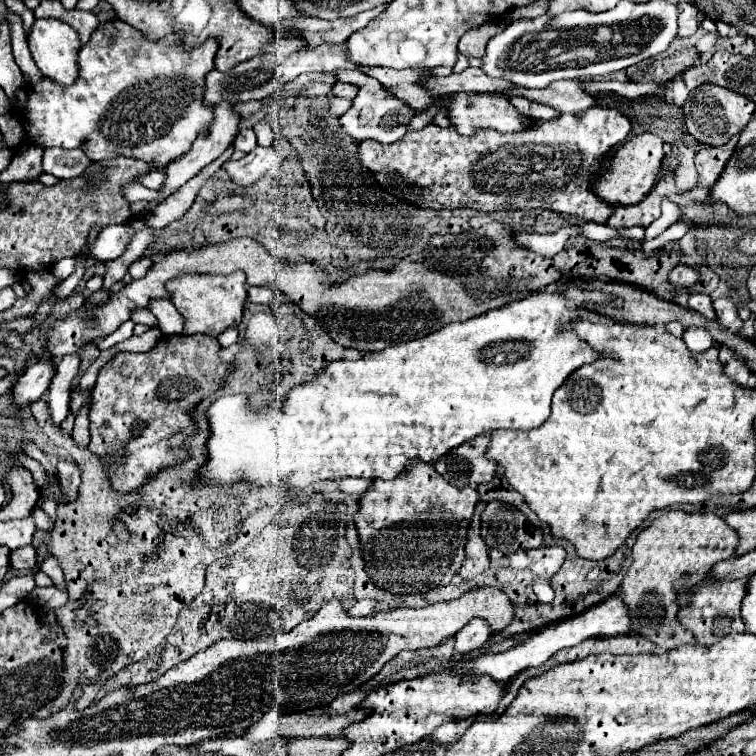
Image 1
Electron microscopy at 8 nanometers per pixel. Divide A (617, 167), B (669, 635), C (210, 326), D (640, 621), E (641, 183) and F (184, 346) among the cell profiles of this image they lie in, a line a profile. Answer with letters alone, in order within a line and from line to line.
A E
B D
C
F

